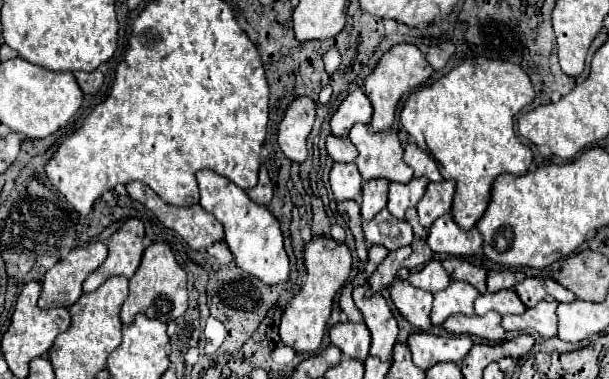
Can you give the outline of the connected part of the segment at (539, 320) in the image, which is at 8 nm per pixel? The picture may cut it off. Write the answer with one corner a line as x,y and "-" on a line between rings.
541,301
535,307
527,309
523,315
507,315
501,319
501,327
511,333
539,333
543,337
555,337
557,333
557,301

